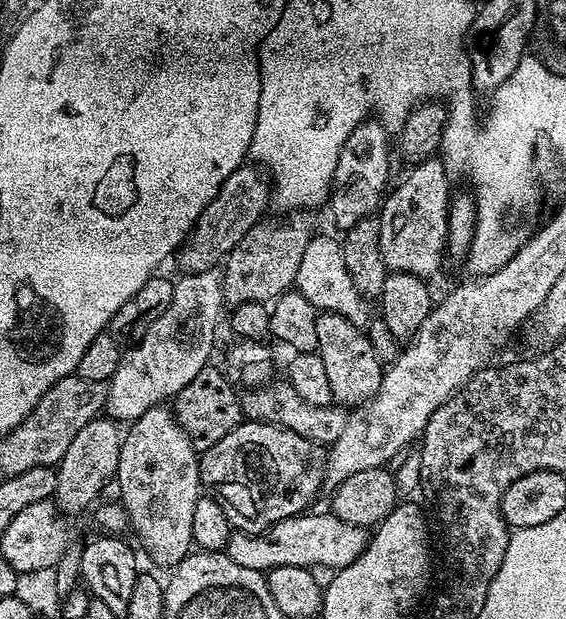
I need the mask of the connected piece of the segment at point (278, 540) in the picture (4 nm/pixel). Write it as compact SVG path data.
M332 513L309 514L293 515L290 519L279 521L273 527L256 533L234 530L223 548L224 554L229 555L235 565L243 565L243 569L255 569L262 573L279 565L307 568L331 565L334 569L340 569L351 565L351 561L361 556L367 542L366 528L347 525L347 521L339 521L339 517Z

